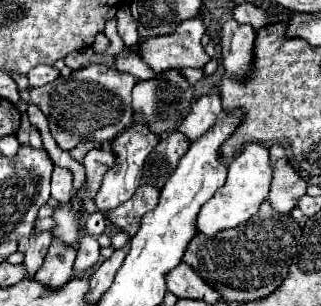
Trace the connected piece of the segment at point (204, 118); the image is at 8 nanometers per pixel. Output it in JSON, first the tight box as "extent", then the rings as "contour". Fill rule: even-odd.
{"extent":[179,90,223,142],"contour":[[[211,90],[209,94],[203,94],[201,98],[197,98],[191,112],[181,122],[179,132],[187,134],[189,140],[193,142],[201,134],[205,134],[209,128],[213,128],[217,118],[221,118],[221,114],[223,114],[221,94],[219,94],[219,90]]]}

